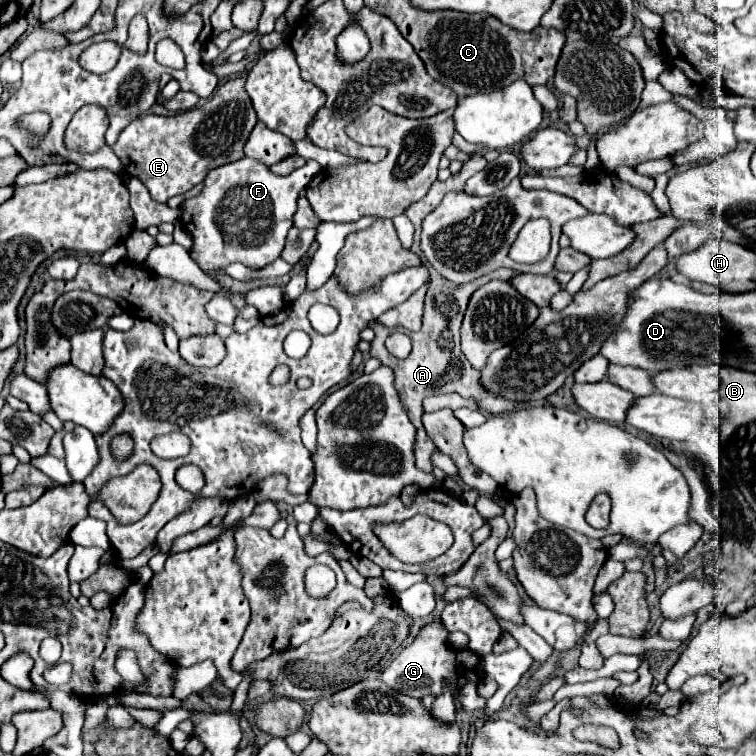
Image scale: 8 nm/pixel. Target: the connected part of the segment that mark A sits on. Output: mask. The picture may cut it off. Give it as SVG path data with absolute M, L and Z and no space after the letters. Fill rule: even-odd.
M426 263L423 265L428 268L429 272L431 271L431 286L429 286L427 296L425 296L423 326L421 326L421 330L419 330L419 332L403 330L403 332L405 332L405 334L409 334L409 336L411 336L411 340L413 340L413 350L411 350L411 354L409 354L405 360L399 360L399 358L395 358L395 356L391 356L391 354L385 350L385 336L387 336L387 334L383 334L383 326L381 326L379 322L373 322L373 324L369 324L369 328L373 328L373 330L375 330L375 340L371 342L371 356L379 358L385 366L389 366L389 368L393 368L393 370L395 370L395 386L397 386L397 390L401 392L401 398L403 398L403 400L405 400L405 404L407 404L409 418L411 418L413 426L417 428L417 440L415 440L415 458L417 458L417 468L419 468L419 470L423 470L423 472L433 472L431 454L437 450L437 446L429 440L429 436L427 436L427 432L425 432L425 428L423 428L423 424L421 424L421 416L423 416L423 406L421 406L421 402L423 402L427 396L437 396L437 394L457 392L457 394L461 394L461 396L465 396L465 398L477 398L477 400L479 400L479 406L481 406L487 414L515 412L515 410L523 408L523 404L521 404L521 402L507 400L507 398L503 398L503 396L499 396L499 394L489 394L489 392L483 388L483 384L481 384L481 372L477 372L477 370L469 364L469 360L463 356L461 346L459 346L459 328L461 328L461 320L463 320L463 316L465 316L465 310L467 310L469 298L471 298L471 294L473 294L477 288L481 288L483 284L487 284L493 276L489 274L489 276L483 276L481 280L473 280L473 282L463 284L463 286L455 286L455 288L453 288L453 286L449 286L449 288L447 288L447 284L449 284L449 282L447 282L441 274L438 272L434 273L433 269L429 269L430 267ZM445 292L449 292L449 294L447 294L447 296L449 296L449 300L435 300L435 296L437 296L437 294L445 294Z

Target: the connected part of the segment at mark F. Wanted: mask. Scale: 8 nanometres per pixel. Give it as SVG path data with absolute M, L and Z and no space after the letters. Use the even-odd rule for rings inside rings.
M241 158L211 170L205 178L203 192L181 204L181 222L193 236L191 258L203 272L217 272L233 262L241 262L249 268L263 268L275 262L293 226L299 192L319 170L321 166L315 160L307 160L307 164L295 172L277 176L253 158Z

